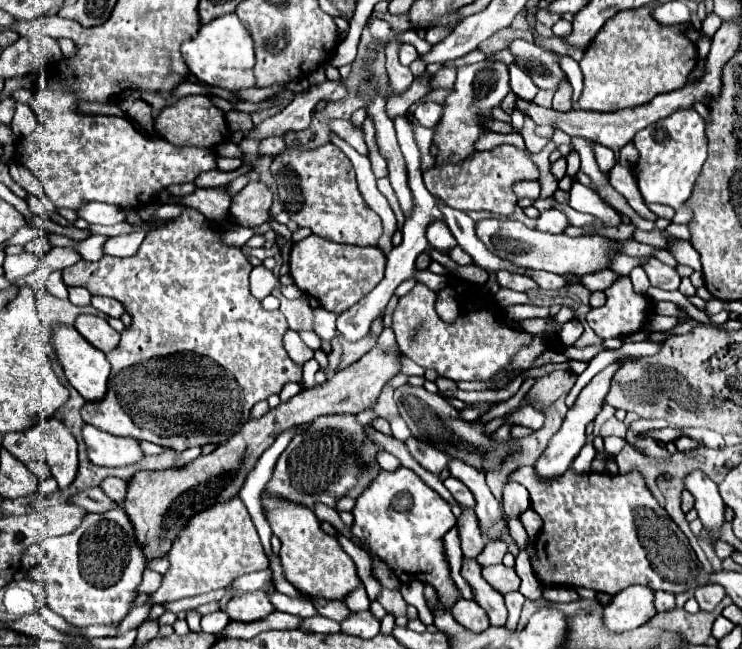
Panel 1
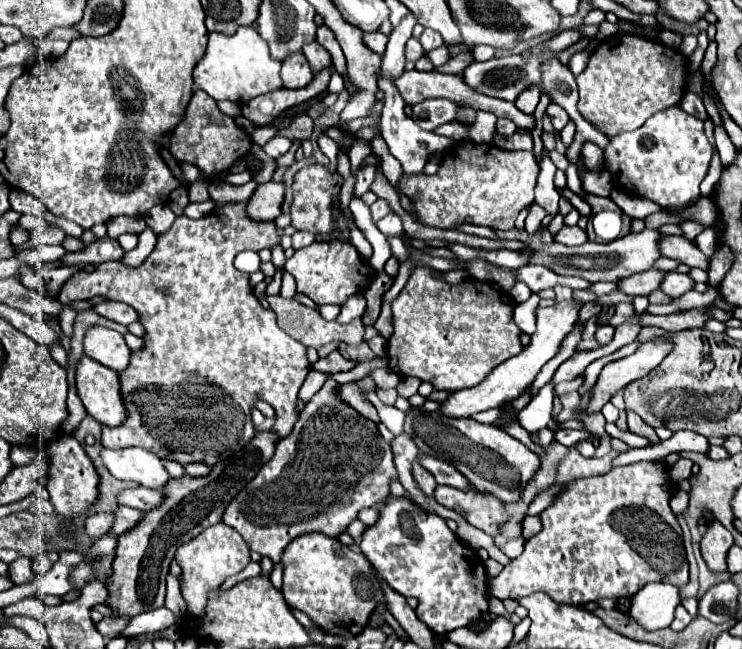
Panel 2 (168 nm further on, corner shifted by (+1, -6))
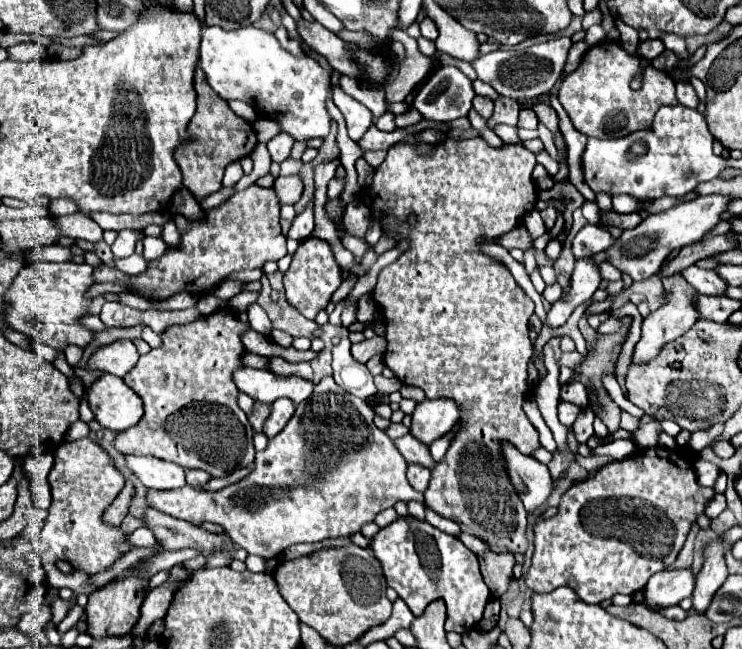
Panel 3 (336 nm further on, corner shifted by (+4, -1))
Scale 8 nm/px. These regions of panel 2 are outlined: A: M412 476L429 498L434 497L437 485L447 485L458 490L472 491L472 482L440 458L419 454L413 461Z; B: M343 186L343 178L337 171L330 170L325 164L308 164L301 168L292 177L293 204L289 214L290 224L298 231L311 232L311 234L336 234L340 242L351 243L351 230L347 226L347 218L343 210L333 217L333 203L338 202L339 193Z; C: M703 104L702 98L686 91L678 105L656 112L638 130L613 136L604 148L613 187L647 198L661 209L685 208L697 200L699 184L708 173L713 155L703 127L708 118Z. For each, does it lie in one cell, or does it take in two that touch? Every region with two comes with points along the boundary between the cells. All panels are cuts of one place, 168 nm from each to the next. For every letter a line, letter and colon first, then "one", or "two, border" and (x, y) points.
A: two, border (419, 458), (419, 462), (434, 477), (437, 484)
B: one
C: two, border (678, 105), (691, 114), (703, 122)

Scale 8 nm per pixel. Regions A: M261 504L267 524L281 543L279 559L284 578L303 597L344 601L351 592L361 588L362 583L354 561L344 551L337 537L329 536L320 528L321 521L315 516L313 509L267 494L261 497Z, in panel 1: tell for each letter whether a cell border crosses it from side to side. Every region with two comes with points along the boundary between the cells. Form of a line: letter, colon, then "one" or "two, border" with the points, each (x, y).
A: one

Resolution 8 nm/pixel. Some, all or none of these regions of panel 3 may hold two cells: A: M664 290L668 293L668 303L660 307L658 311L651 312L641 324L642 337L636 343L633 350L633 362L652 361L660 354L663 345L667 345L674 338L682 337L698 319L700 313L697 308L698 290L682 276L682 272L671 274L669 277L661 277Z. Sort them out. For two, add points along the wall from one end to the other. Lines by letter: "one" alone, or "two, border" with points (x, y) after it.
A: one

